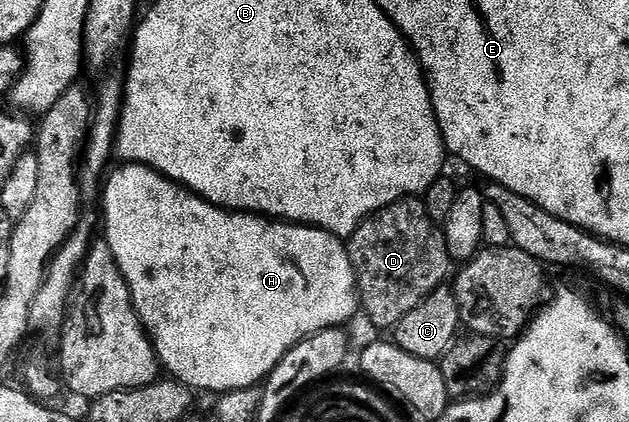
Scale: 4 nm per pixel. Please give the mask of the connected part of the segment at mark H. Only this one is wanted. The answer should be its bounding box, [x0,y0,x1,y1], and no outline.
[102,163,358,395]

